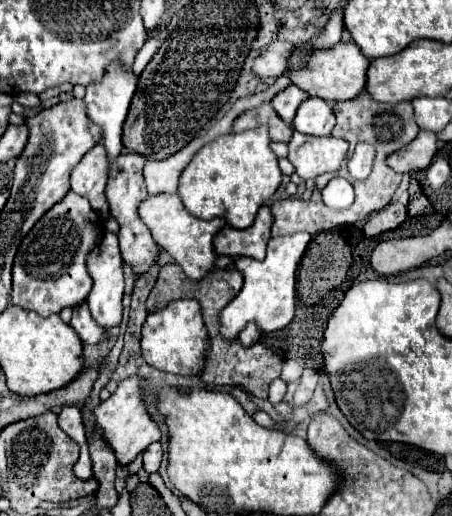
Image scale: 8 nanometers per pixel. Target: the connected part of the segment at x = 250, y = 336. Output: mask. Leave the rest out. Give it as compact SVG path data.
M250 323L250 325L240 333L240 343L242 343L244 347L254 345L258 339L260 339L260 331L258 331L256 325L252 325L252 323Z

